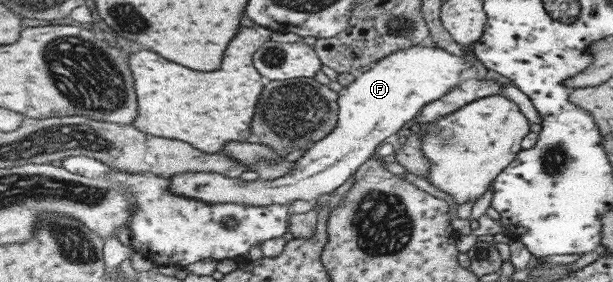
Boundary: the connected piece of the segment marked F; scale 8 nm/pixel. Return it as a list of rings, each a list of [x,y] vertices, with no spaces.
[[[428,42],[380,59],[339,92],[340,110],[336,128],[297,159],[290,173],[273,182],[260,178],[247,182],[219,172],[189,171],[169,176],[170,188],[176,194],[214,204],[242,203],[259,207],[287,204],[291,207],[297,199],[314,204],[321,195],[331,195],[345,181],[349,181],[375,155],[387,137],[395,135],[411,119],[416,119],[428,103],[451,93],[460,84],[461,73],[473,65],[472,54],[475,55],[468,51],[467,57],[459,57]]]

